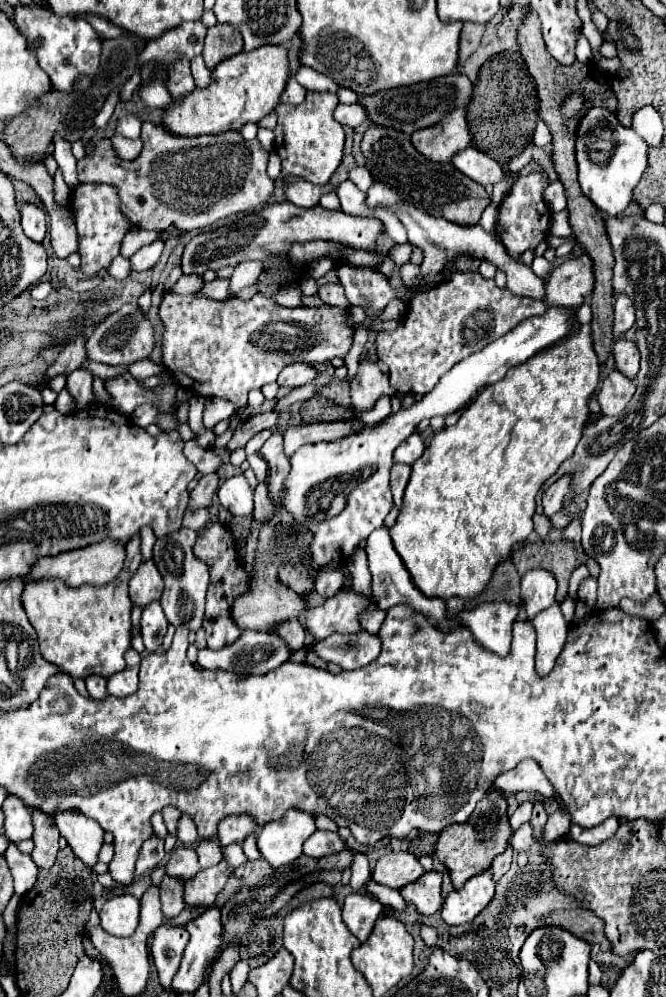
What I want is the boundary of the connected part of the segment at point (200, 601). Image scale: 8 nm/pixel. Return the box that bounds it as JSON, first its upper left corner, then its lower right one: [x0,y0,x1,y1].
[153,527,209,631]

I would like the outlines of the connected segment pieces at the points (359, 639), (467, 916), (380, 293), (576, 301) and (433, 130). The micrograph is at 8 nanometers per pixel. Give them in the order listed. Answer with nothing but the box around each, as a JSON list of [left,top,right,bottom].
[[299,631,381,669],[441,869,495,925],[335,263,409,315],[545,255,593,307],[413,109,471,163]]

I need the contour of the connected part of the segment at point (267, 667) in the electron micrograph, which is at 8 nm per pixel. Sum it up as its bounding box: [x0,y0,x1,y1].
[197,631,297,675]

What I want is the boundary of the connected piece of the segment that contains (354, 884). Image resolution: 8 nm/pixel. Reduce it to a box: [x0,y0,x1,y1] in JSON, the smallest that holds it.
[349,853,371,893]

